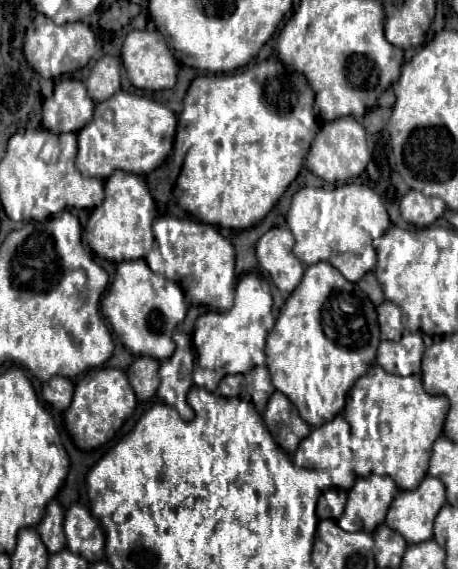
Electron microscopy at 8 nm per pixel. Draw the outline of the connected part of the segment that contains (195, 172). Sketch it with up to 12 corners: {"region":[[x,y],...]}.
{"region":[[279,62],[195,78],[172,152],[199,222],[261,222],[320,129]]}

